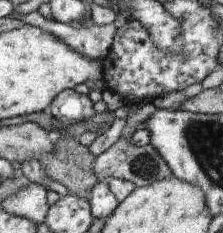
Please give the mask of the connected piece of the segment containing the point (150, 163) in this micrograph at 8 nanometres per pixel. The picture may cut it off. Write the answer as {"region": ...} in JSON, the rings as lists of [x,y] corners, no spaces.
{"region":[[[152,102],[144,103],[140,106],[131,116],[128,116],[126,120],[126,126],[123,127],[121,135],[118,135],[115,142],[106,149],[102,154],[98,155],[96,162],[94,162],[94,174],[98,176],[98,180],[106,181],[109,178],[124,179],[132,181],[137,187],[150,186],[153,180],[166,180],[166,178],[172,178],[174,175],[170,166],[158,149],[154,149],[152,145],[146,145],[143,147],[137,147],[132,144],[131,138],[134,136],[134,132],[138,130],[138,126],[142,122],[146,123],[146,120],[156,112],[157,106]]]}

